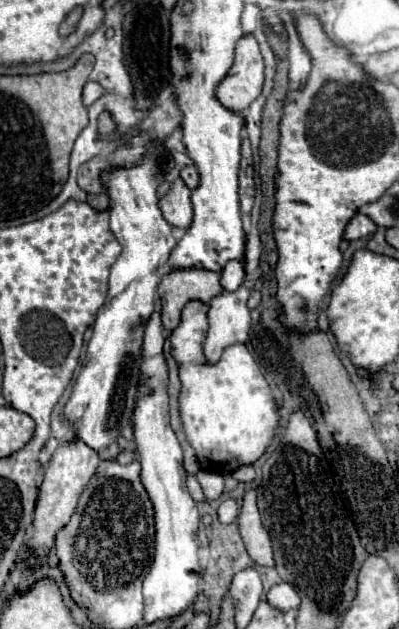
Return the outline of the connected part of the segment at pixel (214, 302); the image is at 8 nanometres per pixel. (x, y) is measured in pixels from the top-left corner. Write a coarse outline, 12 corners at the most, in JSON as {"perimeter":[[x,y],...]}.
{"perimeter":[[239,287],[211,299],[203,343],[207,363],[247,341],[247,297]]}

